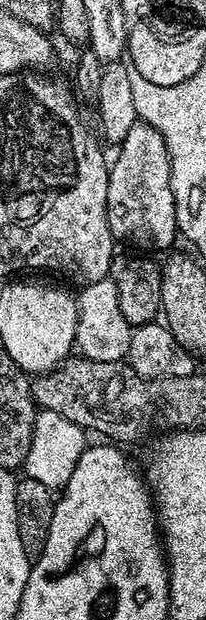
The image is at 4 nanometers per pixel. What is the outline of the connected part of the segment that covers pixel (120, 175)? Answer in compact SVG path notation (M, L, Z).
M141 120L132 124L124 136L118 154L109 163L106 219L110 233L119 243L139 246L139 251L166 250L179 237L176 220L176 200L170 187L170 157L164 140L156 128Z

